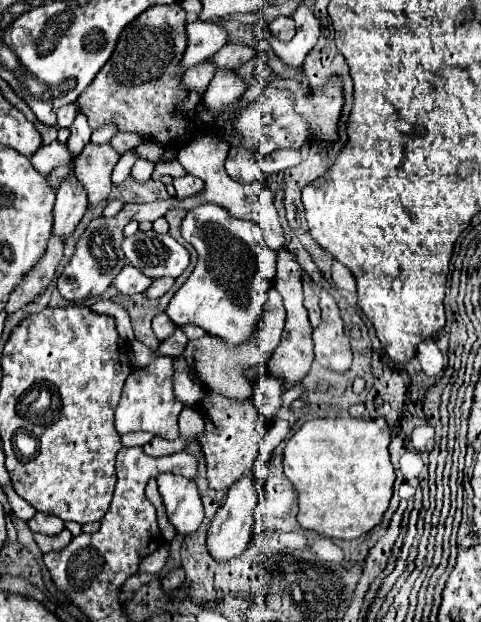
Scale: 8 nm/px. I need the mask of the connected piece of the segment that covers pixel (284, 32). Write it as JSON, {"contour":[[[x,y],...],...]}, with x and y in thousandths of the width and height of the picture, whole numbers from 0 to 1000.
{"contour":[[[580,26],[559,39],[559,55],[584,68],[601,68],[613,58],[613,35],[609,29]]]}

